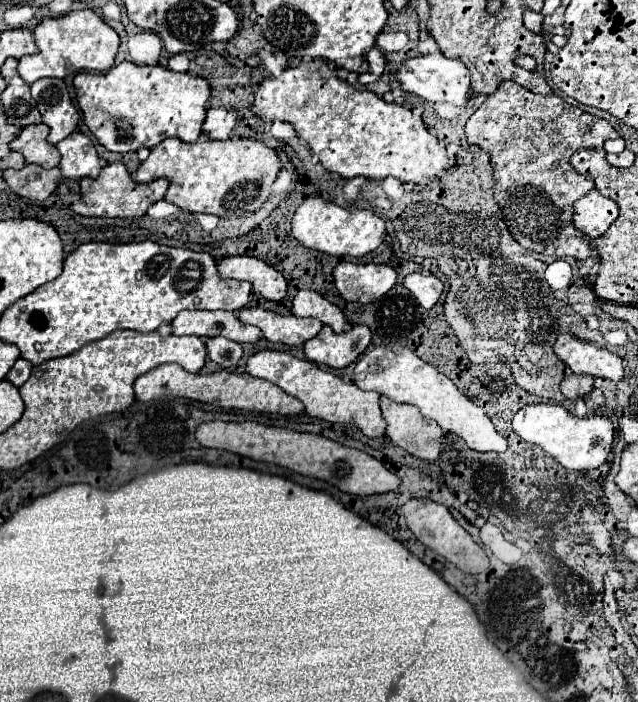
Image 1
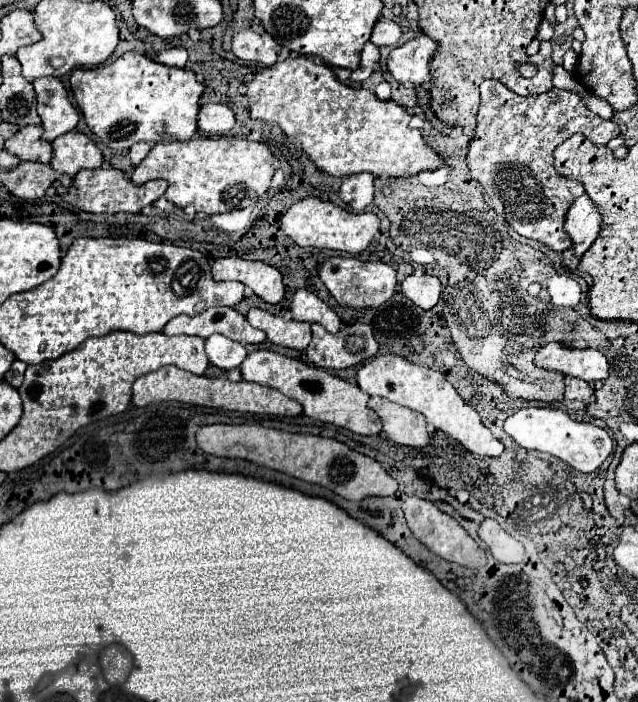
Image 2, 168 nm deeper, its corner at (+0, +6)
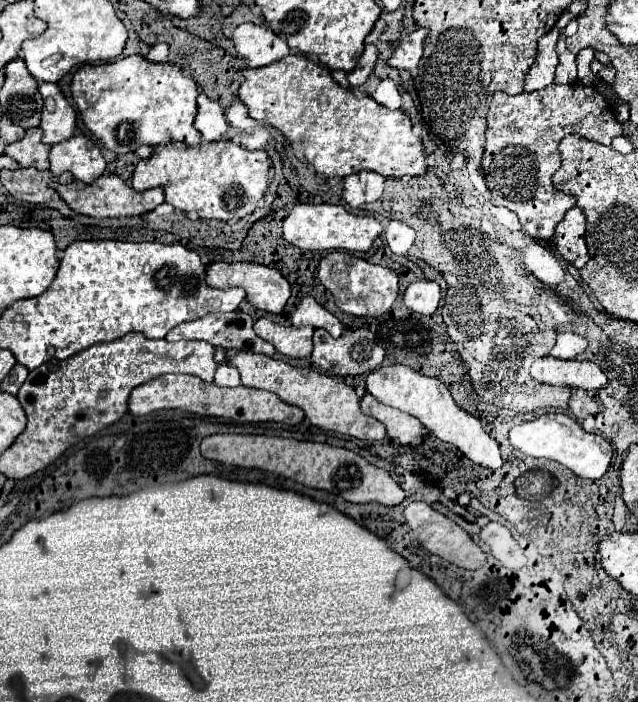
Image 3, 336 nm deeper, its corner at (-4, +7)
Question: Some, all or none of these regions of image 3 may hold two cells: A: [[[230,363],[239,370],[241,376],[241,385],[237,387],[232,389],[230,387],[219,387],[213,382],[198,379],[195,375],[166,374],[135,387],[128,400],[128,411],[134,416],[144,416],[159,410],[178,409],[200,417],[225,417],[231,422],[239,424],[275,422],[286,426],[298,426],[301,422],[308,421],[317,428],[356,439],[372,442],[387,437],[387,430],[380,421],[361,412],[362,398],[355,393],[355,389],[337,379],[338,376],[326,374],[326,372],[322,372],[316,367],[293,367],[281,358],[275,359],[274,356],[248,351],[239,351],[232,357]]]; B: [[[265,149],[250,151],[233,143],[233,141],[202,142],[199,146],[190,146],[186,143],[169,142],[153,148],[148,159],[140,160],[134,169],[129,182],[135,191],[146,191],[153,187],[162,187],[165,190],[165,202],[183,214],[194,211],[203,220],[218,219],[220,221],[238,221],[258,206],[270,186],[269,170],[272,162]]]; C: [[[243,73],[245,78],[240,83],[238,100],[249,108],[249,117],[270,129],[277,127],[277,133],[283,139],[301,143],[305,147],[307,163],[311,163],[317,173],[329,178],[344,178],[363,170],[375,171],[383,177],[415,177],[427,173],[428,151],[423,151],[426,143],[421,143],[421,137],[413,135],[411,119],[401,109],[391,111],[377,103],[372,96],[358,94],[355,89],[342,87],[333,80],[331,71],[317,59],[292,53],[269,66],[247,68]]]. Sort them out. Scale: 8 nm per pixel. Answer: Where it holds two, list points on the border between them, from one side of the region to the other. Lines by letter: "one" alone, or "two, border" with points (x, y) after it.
A: two, border (241, 385), (270, 390), (286, 402), (298, 406), (302, 410), (305, 420)
B: one
C: one

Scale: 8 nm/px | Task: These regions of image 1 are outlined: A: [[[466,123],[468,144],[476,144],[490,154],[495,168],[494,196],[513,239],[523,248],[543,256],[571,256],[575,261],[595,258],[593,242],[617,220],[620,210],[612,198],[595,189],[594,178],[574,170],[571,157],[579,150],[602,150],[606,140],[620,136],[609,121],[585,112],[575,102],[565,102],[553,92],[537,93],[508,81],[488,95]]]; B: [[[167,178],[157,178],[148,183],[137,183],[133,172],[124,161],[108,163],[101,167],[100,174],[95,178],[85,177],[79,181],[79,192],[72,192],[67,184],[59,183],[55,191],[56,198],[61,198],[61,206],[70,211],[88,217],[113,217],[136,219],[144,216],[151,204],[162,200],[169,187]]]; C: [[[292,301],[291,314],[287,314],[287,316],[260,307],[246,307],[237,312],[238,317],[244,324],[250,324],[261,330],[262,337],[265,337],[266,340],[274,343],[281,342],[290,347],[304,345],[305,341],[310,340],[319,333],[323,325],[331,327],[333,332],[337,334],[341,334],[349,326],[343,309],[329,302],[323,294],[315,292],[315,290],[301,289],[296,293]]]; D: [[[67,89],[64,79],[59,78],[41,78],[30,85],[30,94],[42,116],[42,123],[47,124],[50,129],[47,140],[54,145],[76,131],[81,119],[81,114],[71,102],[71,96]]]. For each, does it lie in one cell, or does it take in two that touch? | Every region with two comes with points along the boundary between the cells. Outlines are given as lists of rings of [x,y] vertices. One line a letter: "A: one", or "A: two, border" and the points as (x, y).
A: two, border (593, 186), (572, 204), (572, 223), (592, 242)
B: one
C: two, border (291, 313), (299, 317), (316, 317), (324, 324)
D: one

